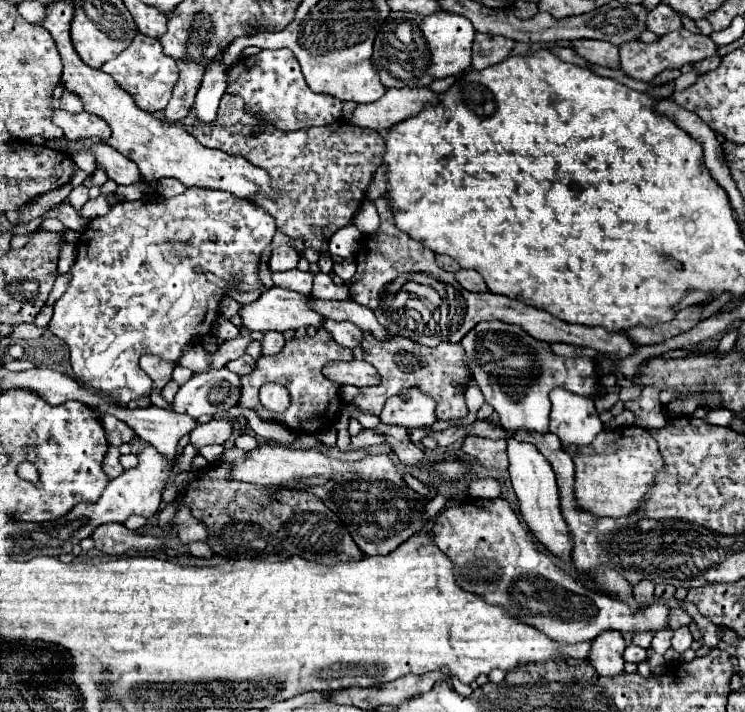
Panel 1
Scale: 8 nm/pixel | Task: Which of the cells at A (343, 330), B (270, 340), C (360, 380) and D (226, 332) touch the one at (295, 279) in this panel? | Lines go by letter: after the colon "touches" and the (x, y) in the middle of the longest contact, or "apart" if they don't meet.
A: apart
B: apart
C: apart
D: apart

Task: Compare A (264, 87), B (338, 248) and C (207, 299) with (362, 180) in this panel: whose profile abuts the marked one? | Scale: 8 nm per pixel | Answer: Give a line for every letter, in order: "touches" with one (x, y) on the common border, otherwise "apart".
A: touches (270, 121)
B: touches (337, 230)
C: touches (266, 211)

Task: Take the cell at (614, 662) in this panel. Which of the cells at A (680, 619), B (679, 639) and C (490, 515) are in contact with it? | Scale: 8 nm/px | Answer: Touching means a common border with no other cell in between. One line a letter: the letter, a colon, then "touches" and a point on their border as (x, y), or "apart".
A: apart
B: apart
C: touches (605, 631)

